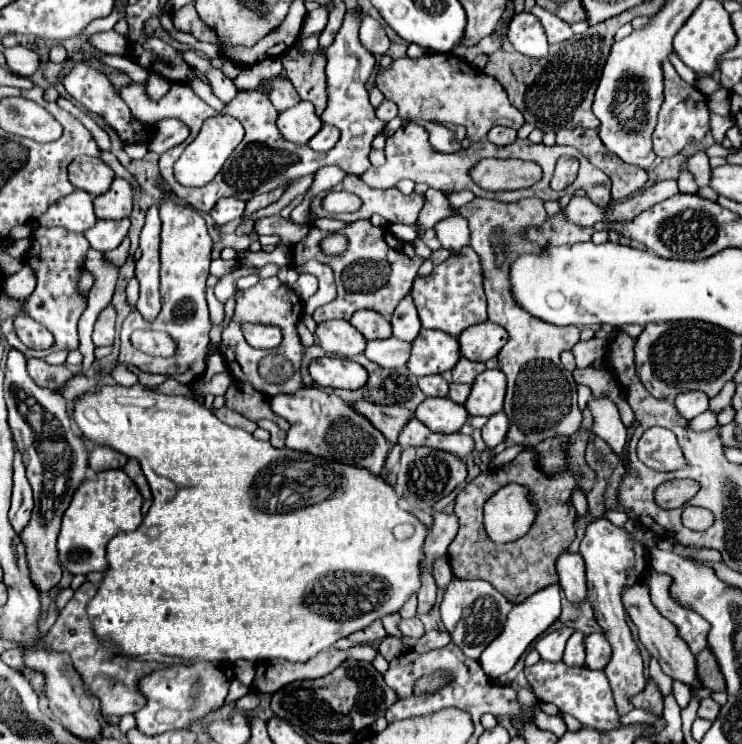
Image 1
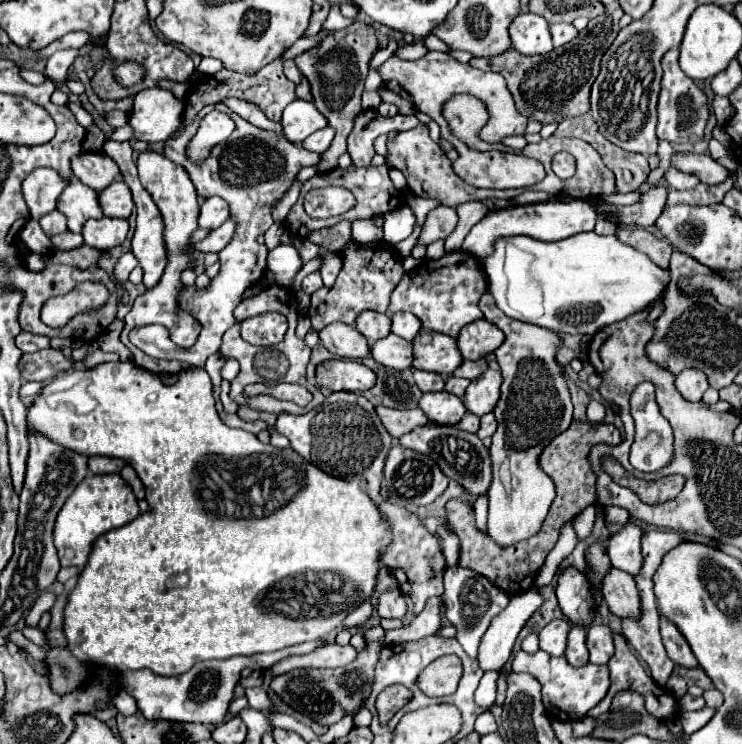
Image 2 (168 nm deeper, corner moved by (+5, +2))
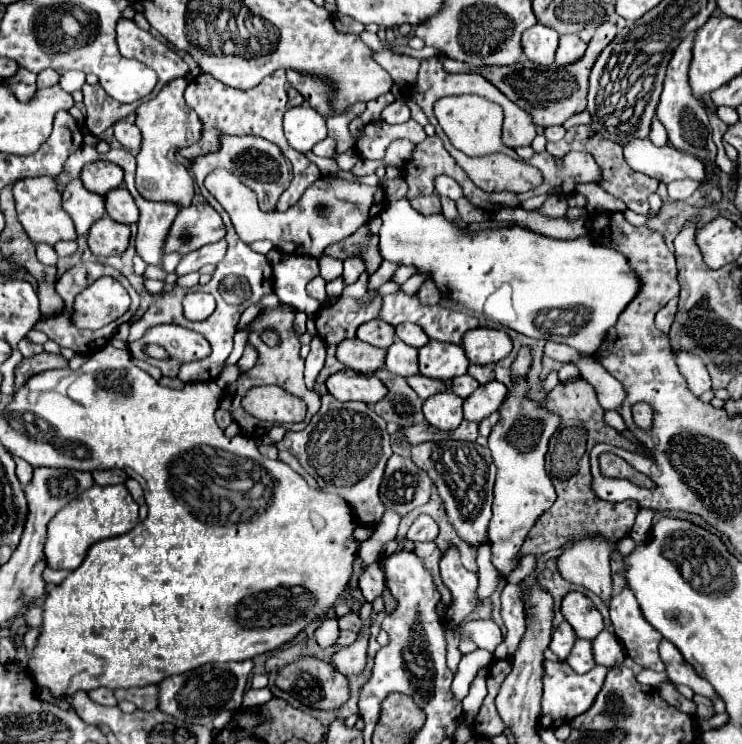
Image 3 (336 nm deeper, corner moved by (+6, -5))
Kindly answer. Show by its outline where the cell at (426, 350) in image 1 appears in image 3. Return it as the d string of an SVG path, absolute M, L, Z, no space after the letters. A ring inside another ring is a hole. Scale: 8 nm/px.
M430 340L420 348L420 374L436 380L452 380L468 370L468 358L458 344Z

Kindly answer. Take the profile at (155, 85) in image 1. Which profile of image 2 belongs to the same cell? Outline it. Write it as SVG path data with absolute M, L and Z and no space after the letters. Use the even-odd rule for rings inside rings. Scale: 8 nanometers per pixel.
M143 89L135 95L133 111L129 115L129 127L133 129L133 137L145 143L159 143L165 141L181 123L183 119L184 100L173 97L169 89Z

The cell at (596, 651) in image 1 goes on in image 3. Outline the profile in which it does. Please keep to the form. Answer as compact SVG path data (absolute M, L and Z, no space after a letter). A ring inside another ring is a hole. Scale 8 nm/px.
M602 630L594 640L592 640L592 650L594 650L594 660L600 666L614 668L624 662L624 650L614 634L608 630Z

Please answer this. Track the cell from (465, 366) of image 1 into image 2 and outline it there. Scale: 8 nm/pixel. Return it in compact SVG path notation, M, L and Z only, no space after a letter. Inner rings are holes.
M463 361L463 365L453 373L455 377L467 377L467 379L477 379L481 373L487 371L487 361Z

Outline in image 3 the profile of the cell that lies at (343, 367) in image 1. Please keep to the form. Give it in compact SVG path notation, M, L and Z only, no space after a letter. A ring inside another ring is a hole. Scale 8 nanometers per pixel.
M344 368L332 374L326 380L326 388L340 402L358 400L372 404L388 394L388 388L374 374L360 374L352 368Z

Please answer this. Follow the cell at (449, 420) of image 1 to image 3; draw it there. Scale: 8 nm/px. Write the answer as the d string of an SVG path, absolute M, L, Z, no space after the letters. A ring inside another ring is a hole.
M440 392L424 402L424 416L428 424L432 424L438 430L452 432L458 428L462 418L462 398L458 398L454 392Z

